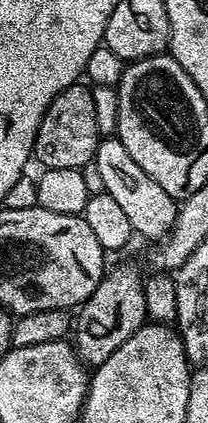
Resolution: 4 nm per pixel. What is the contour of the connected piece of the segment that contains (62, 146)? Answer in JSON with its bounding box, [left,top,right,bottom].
[32,83,100,170]

